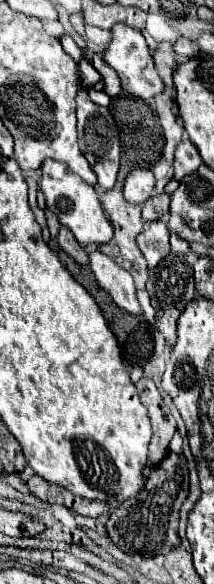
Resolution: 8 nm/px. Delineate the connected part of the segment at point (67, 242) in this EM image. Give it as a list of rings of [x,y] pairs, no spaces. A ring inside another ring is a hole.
[[[61,226],[61,230],[59,230],[59,238],[57,238],[57,242],[59,242],[59,246],[77,262],[77,264],[81,264],[81,266],[85,266],[87,264],[87,252],[79,246],[79,242],[71,236],[71,232],[67,230],[67,228],[63,228]]]

